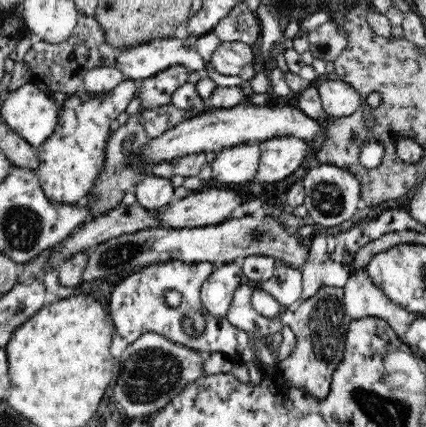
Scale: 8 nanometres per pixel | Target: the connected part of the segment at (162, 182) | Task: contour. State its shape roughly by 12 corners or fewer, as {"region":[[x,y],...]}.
{"region":[[146,176],[134,187],[146,209],[167,207],[174,185],[165,177]]}

